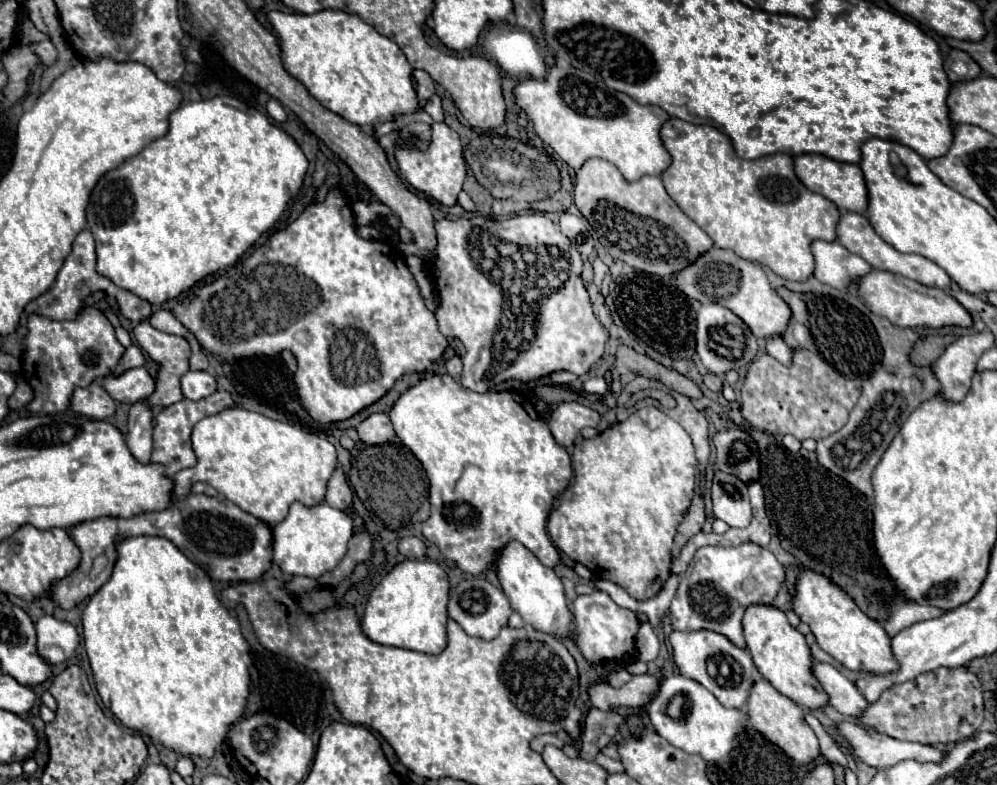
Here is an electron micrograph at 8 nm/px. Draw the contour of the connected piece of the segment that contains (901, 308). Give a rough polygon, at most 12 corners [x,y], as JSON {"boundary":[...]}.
{"boundary":[[870,271],[858,297],[900,327],[972,327],[942,289]]}

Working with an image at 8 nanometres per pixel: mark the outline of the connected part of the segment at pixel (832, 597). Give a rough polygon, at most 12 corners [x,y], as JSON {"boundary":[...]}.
{"boundary":[[804,569],[792,609],[858,673],[898,669],[884,627]]}

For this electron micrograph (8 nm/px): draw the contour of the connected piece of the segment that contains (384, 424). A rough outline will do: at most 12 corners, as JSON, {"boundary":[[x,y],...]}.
{"boundary":[[374,413],[358,427],[368,445],[396,439],[386,413]]}

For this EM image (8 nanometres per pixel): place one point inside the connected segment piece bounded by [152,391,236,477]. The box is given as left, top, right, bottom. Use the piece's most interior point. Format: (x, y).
(173, 426)

